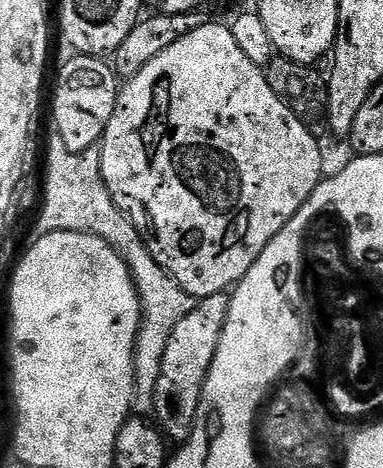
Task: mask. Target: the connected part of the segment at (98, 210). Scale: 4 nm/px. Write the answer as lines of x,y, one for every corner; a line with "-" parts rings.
61,138
54,140
47,155
47,184
43,187
43,208
35,223
36,236
58,231
85,231
88,235
99,235
111,244
131,268
135,289
139,292
141,324
135,339
135,399
137,407
150,412
155,401
157,381
161,377
161,361
165,357
165,345
173,337
173,329
181,317
195,307
195,296
191,295
149,253
139,236
133,221
115,204
101,173
100,148
93,146
87,151
71,151

